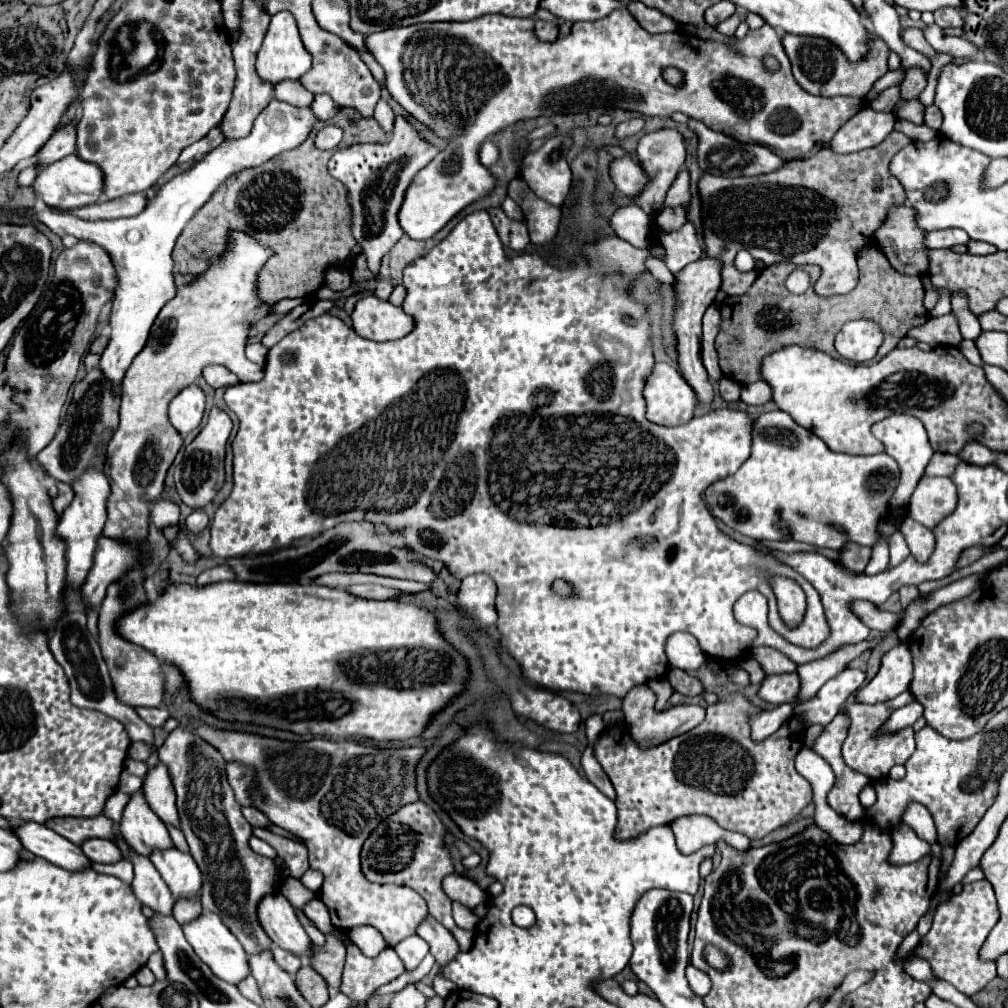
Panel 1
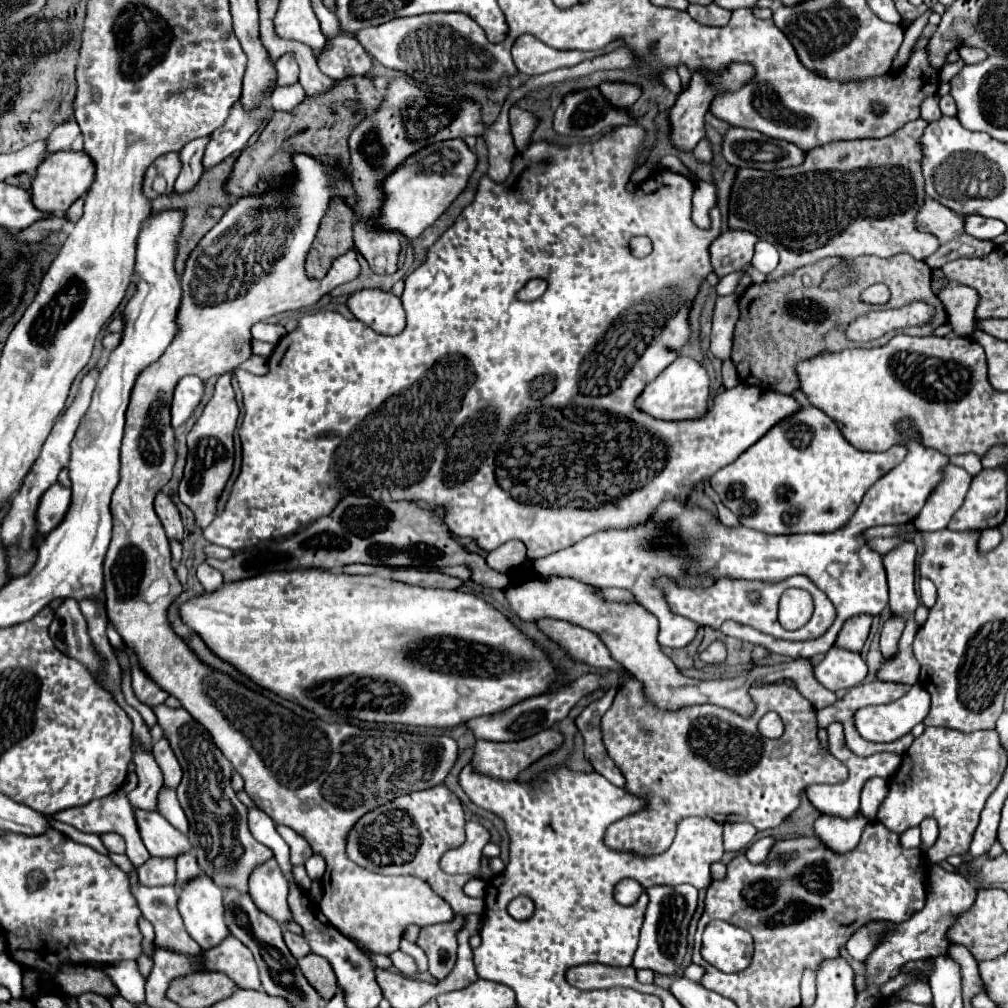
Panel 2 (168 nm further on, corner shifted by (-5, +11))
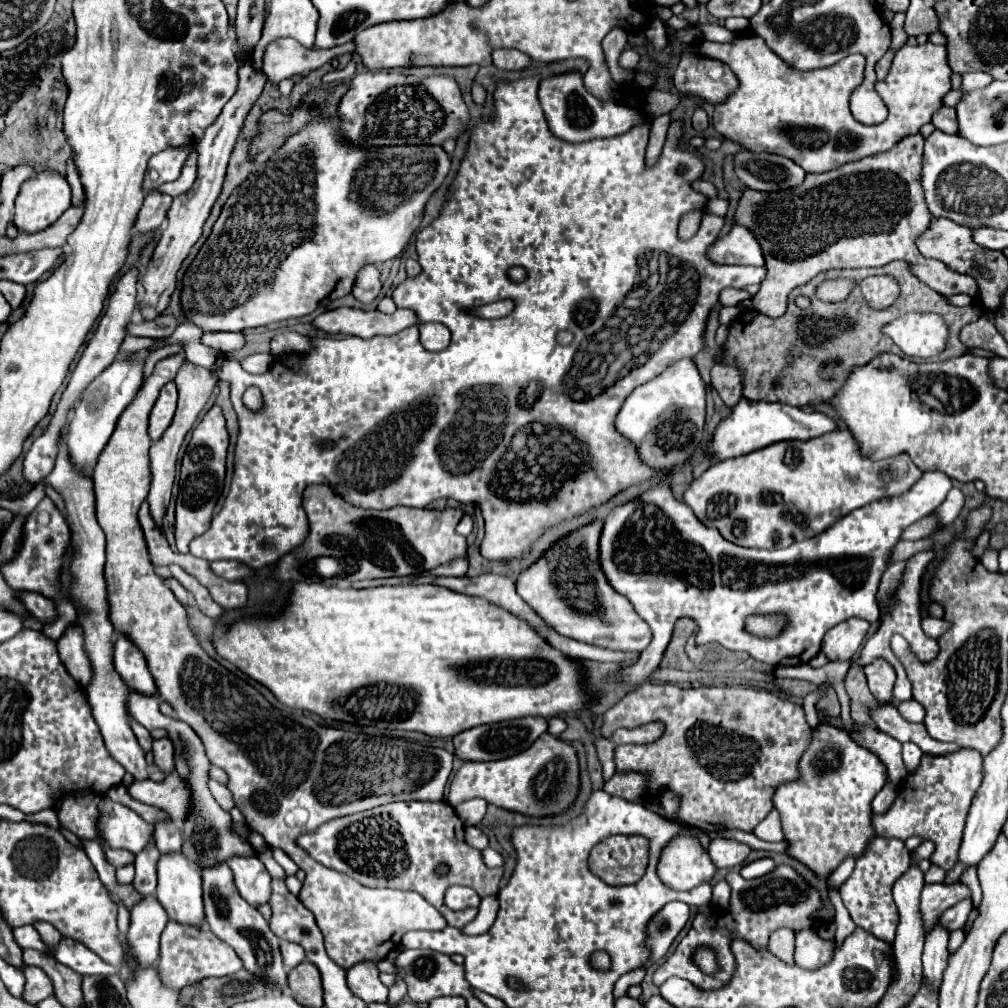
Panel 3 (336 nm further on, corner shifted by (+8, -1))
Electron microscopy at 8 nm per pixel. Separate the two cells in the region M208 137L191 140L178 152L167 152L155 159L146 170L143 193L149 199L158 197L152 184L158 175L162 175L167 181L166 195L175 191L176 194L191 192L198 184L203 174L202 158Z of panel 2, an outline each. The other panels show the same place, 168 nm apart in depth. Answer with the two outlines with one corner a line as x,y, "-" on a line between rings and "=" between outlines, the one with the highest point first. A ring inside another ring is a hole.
208,137
197,138
185,144
183,149
180,150
182,169
174,182
176,194
191,192
198,184
204,171
202,168
202,158
207,143
=
180,151
167,152
159,156
159,158
155,159
154,162
149,165
149,169
146,170
143,193
151,200
158,197
158,192
152,187
154,179
158,175
162,175
167,181
166,195
172,193
172,191
174,191
174,182
177,180
179,173
181,173
181,169

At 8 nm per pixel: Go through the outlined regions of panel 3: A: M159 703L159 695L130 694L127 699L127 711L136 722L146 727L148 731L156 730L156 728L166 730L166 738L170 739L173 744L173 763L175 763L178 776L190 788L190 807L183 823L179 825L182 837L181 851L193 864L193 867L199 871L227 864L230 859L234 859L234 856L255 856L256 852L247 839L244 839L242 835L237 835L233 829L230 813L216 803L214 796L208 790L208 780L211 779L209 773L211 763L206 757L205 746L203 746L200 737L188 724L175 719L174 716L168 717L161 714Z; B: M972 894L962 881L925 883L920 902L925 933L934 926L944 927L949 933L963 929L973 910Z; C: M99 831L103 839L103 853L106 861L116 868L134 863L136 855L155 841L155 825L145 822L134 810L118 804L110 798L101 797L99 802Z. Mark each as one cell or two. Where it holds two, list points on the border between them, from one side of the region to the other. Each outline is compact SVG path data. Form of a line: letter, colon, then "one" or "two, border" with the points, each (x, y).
A: one
B: two, border (970, 899), (962, 899), (948, 907), (940, 914), (934, 925)
C: two, border (104, 844), (127, 850), (134, 857)

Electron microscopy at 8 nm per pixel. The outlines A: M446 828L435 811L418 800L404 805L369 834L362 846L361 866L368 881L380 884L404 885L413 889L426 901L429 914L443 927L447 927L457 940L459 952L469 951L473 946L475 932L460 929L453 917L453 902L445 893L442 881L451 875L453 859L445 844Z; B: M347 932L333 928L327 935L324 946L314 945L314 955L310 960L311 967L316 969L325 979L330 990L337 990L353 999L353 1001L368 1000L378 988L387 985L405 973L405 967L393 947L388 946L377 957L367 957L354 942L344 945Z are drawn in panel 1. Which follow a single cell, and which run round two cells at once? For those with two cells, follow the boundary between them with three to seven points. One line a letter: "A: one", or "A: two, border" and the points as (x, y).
A: one
B: two, border (345, 945), (344, 963), (339, 986), (340, 991)

